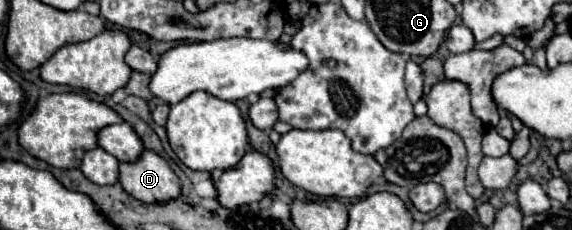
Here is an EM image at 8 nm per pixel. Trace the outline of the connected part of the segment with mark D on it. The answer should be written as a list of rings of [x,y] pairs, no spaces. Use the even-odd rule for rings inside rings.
[[[143,151],[135,163],[119,163],[119,183],[143,203],[163,203],[179,197],[179,179],[153,151]]]

